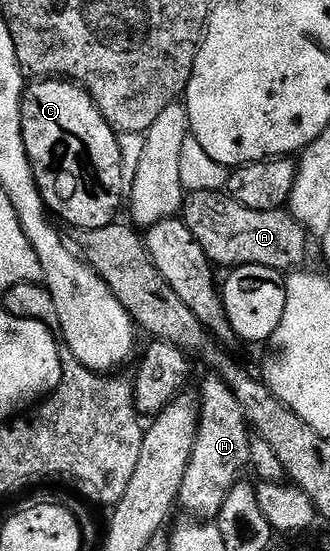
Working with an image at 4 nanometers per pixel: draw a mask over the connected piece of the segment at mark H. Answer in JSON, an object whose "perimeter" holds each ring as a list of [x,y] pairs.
{"perimeter":[[[214,373],[208,374],[208,376],[208,379],[203,383],[203,388],[199,391],[199,395],[197,394],[199,428],[193,445],[193,453],[189,457],[189,469],[185,469],[185,481],[179,490],[178,502],[180,508],[184,507],[191,514],[191,517],[199,521],[218,520],[219,511],[223,507],[229,489],[233,489],[233,485],[240,482],[242,475],[239,474],[243,470],[248,470],[250,461],[249,441],[253,434],[245,413],[241,409],[241,405],[237,405],[237,397],[233,397],[229,385]]]}

